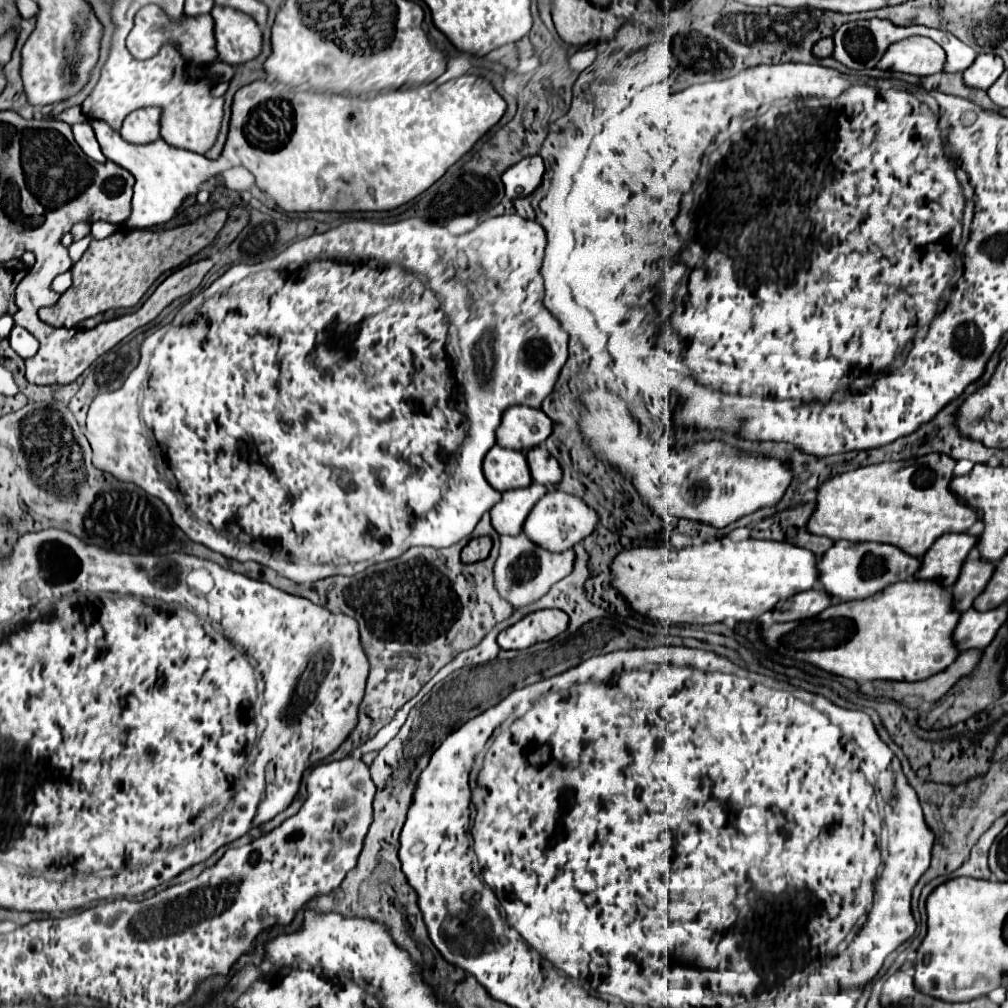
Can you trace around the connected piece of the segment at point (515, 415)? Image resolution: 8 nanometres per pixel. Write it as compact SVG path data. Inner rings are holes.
M515 405L503 413L495 441L499 447L525 453L531 447L541 445L551 433L553 423L541 409Z

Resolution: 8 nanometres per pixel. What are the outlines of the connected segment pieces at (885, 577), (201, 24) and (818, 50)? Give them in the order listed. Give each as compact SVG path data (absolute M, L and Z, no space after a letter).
M837 541L817 561L817 579L823 585L823 591L839 601L865 599L869 595L875 595L877 591L883 591L889 583L911 579L913 573L919 569L919 563L919 559L913 559L903 551L897 551L897 547L893 545Z
M145 5L137 17L135 17L135 27L131 29L129 37L127 37L127 49L135 59L149 59L153 55L159 53L159 49L163 45L173 45L185 61L193 61L199 65L207 65L207 77L211 77L217 83L223 81L231 81L235 75L235 69L227 63L221 63L217 57L217 49L215 49L215 31L213 31L213 17L209 13L205 15L195 15L195 17L187 17L181 15L179 19L169 19L169 15L157 7L157 5Z
M821 39L819 43L813 45L813 55L823 59L823 57L831 57L833 53L833 41L831 39Z

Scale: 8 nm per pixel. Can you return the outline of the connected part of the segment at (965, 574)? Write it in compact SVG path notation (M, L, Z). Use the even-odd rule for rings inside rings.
M971 549L965 557L965 563L961 567L961 573L957 577L957 583L951 587L953 595L953 607L955 611L967 611L975 597L983 591L983 587L989 583L991 573L995 565L989 561L983 561L977 553L977 549Z

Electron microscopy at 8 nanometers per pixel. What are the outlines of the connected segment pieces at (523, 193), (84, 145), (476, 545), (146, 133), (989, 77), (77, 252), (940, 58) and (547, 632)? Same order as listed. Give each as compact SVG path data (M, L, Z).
M539 155L521 159L517 165L509 167L501 175L501 181L505 185L505 195L509 199L527 197L529 193L533 193L539 187L543 171L545 171L543 169L543 159Z
M89 121L73 125L73 135L75 135L77 145L83 149L83 153L87 157L91 157L93 161L99 161L99 163L101 163L101 159L105 159L105 155L101 153L101 147L99 147L99 143L95 139L95 133L93 133L93 127L91 127Z
M477 537L477 539L471 539L463 551L461 551L461 561L463 563L477 563L481 559L485 559L491 551L491 539L489 537Z
M145 107L133 111L119 131L119 135L133 145L153 143L159 137L159 121L161 121L161 109L159 107Z
M979 55L973 63L973 67L969 67L963 73L963 79L969 87L973 89L987 89L991 87L991 83L1003 73L1003 63L1001 59L997 59L995 55Z
M87 235L85 239L79 239L79 241L73 241L71 243L71 247L69 247L69 257L71 257L71 261L73 263L77 263L77 259L83 255L83 251L85 251L85 247L91 243L91 235Z
M909 37L893 43L877 63L877 69L927 77L943 71L943 63L945 55L937 43L927 37Z
M543 609L535 611L515 625L507 627L499 633L501 649L527 649L541 641L551 641L559 633L563 633L569 625L567 613L559 609Z

